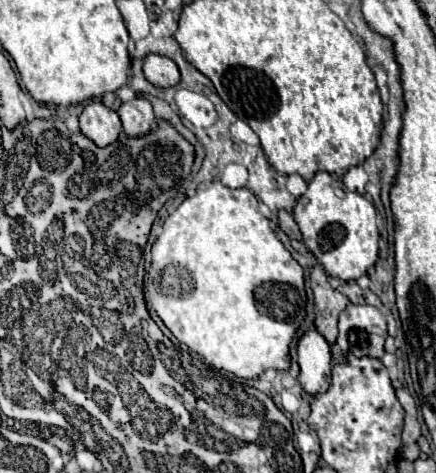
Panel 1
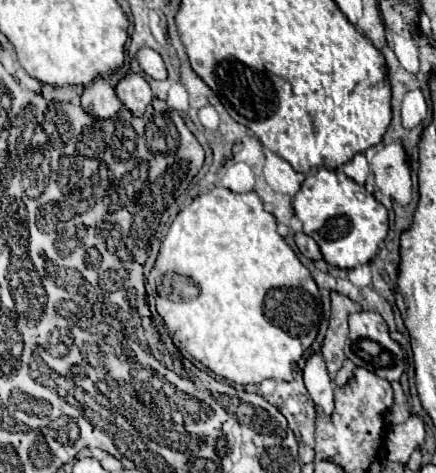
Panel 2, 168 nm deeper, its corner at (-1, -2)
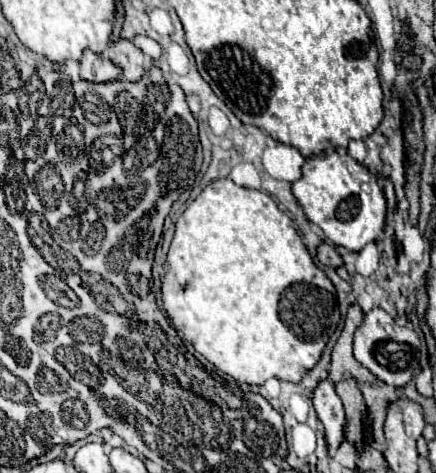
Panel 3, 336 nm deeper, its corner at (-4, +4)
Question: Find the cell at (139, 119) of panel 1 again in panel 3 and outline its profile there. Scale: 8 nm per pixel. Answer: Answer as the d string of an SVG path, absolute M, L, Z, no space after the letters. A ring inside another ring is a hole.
M117 40L117 42L109 42L107 46L109 58L121 66L123 76L131 82L139 80L145 74L145 66L147 66L147 58L145 54L131 42L131 40Z

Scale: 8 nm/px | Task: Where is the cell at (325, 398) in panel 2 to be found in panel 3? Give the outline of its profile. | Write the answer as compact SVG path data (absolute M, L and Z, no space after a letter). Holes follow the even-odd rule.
M331 380L319 382L313 394L313 406L319 422L325 428L327 444L339 448L339 444L345 440L345 412Z

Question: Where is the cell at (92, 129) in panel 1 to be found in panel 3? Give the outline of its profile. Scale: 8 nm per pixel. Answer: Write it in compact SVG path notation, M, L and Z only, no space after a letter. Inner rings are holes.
M85 50L83 58L81 58L79 76L89 82L109 82L109 80L121 78L123 72L119 70L119 66L115 66L115 62L111 62L103 54L95 54L91 50Z

